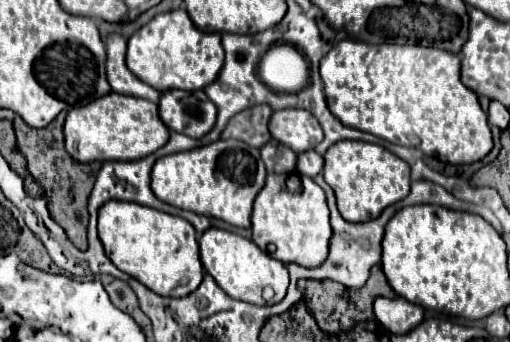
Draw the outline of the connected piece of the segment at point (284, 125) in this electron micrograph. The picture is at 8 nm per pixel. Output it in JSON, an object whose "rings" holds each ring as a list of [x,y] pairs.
{"rings":[[[281,109],[271,115],[269,129],[273,139],[297,151],[313,149],[323,141],[323,129],[319,121],[305,109]]]}

